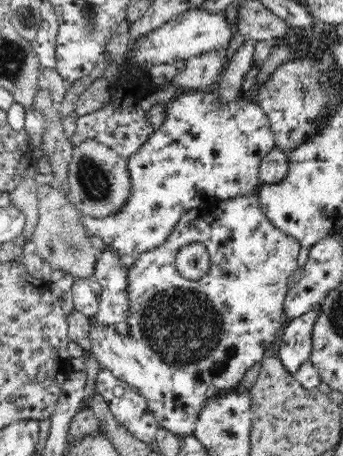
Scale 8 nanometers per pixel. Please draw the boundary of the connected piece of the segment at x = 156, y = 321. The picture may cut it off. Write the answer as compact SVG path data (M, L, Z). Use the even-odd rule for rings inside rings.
M257 194L223 200L220 204L209 208L201 207L189 210L181 216L171 235L158 248L142 253L136 258L135 263L131 267L128 267L128 294L130 295L129 337L118 333L113 325L101 325L97 323L95 315L87 316L87 320L89 320L89 338L92 343L89 351L102 368L106 368L120 381L126 382L146 399L149 410L155 416L155 420L160 427L171 430L171 433L178 435L180 438L183 435L191 435L191 433L194 433L199 413L209 397L215 397L237 387L240 381L243 380L247 369L251 368L255 363L262 361L265 350L269 349L269 347L276 347L280 330L286 324L284 301L287 292L291 288L290 277L298 268L297 255L299 255L300 247L300 243L294 237L283 233L283 231L271 223L271 220L260 206ZM195 242L202 243L208 249L211 263L210 270L200 280L191 281L184 278L178 272L176 268L176 255L184 245Z

